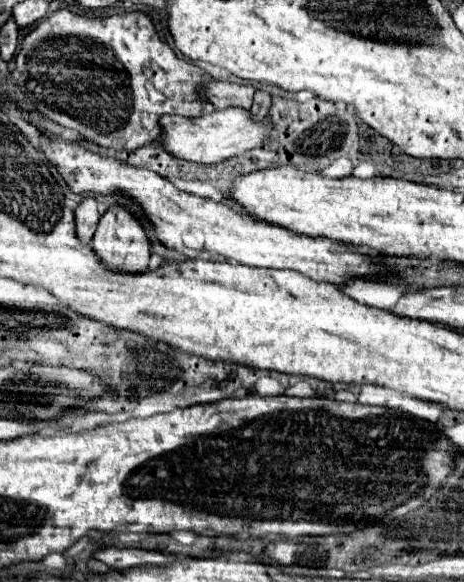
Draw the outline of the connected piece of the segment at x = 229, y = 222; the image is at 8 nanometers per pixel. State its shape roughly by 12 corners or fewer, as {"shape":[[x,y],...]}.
{"shape":[[53,141],[73,193],[125,191],[157,239],[335,285],[377,277],[343,243],[293,235],[153,171]]}

